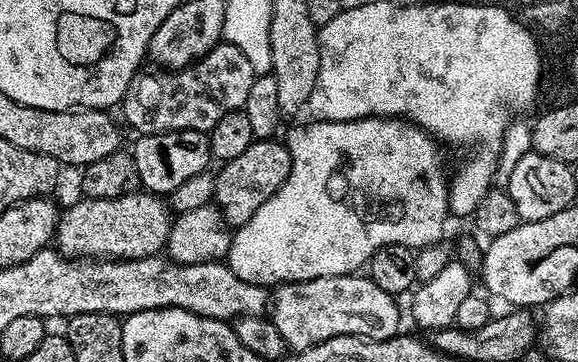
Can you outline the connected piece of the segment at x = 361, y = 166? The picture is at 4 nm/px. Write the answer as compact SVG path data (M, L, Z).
M359 119L358 121L338 121L337 123L325 123L323 121L311 121L305 127L296 127L286 138L286 146L290 153L290 173L286 181L275 193L268 198L266 205L246 221L246 225L235 228L230 253L227 257L227 265L242 281L250 281L250 285L258 285L275 289L281 283L301 283L318 277L334 277L335 275L351 275L359 272L367 264L374 252L386 245L402 245L419 249L429 247L441 242L444 235L444 222L450 219L448 210L448 184L449 172L444 172L444 159L440 156L441 144L433 139L427 131L415 127L406 119Z

